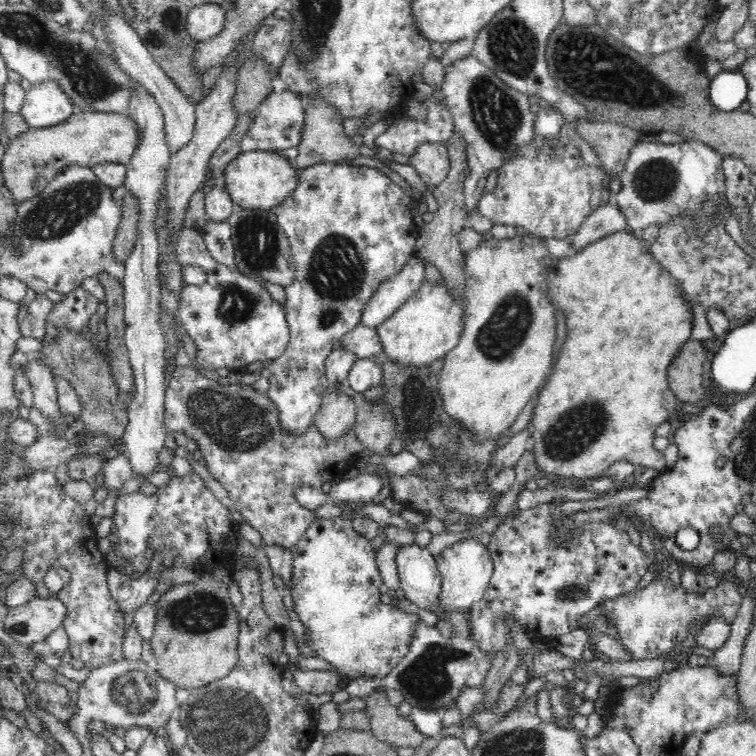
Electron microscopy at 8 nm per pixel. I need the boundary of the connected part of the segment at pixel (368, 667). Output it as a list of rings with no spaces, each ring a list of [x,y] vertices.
[[[342,517],[326,520],[312,520],[302,540],[292,553],[292,578],[287,590],[292,595],[294,611],[304,625],[310,647],[318,658],[331,665],[330,671],[338,674],[343,684],[363,676],[379,679],[390,674],[393,668],[406,656],[415,637],[415,628],[421,621],[416,614],[404,614],[390,606],[380,595],[382,578],[376,566],[376,550],[370,544],[369,536],[362,536],[355,530],[353,522]]]

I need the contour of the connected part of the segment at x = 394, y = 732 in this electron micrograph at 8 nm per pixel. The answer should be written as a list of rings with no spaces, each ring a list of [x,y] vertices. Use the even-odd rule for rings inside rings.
[[[383,686],[372,688],[364,699],[365,710],[371,716],[370,730],[378,740],[392,747],[416,749],[428,738],[415,727],[410,717],[403,717],[390,704]]]

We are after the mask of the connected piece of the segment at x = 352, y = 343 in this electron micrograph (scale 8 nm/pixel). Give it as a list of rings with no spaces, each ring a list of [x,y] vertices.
[[[362,323],[356,325],[342,337],[340,347],[354,353],[358,359],[370,358],[382,352],[382,343],[380,343],[376,329],[366,327]]]

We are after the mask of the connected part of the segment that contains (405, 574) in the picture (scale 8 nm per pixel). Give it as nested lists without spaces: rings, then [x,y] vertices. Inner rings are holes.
[[[416,543],[400,546],[394,557],[400,594],[406,594],[406,599],[428,611],[437,608],[442,586],[434,558],[430,549]]]

